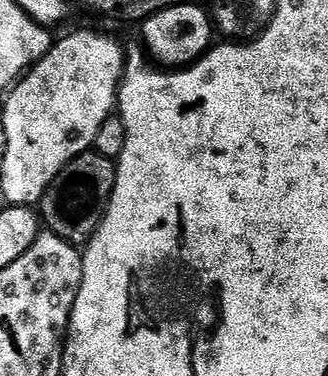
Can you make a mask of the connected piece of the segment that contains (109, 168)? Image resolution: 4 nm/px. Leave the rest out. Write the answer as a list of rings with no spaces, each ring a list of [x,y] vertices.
[[[90,152],[81,154],[75,160],[66,164],[59,176],[55,176],[49,190],[41,197],[39,214],[43,219],[43,226],[48,233],[67,240],[78,248],[84,248],[95,236],[99,228],[102,215],[98,214],[69,214],[69,202],[86,202],[89,206],[108,207],[109,197],[113,194],[117,179],[117,164],[112,158],[104,158],[102,154]]]

